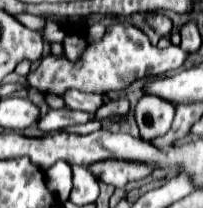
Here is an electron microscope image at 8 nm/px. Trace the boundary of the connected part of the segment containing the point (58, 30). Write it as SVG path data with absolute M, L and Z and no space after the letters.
M47 22L47 26L45 26L45 34L43 34L43 38L47 40L47 42L63 42L65 40L65 30L59 26L59 24L55 24L55 22Z

